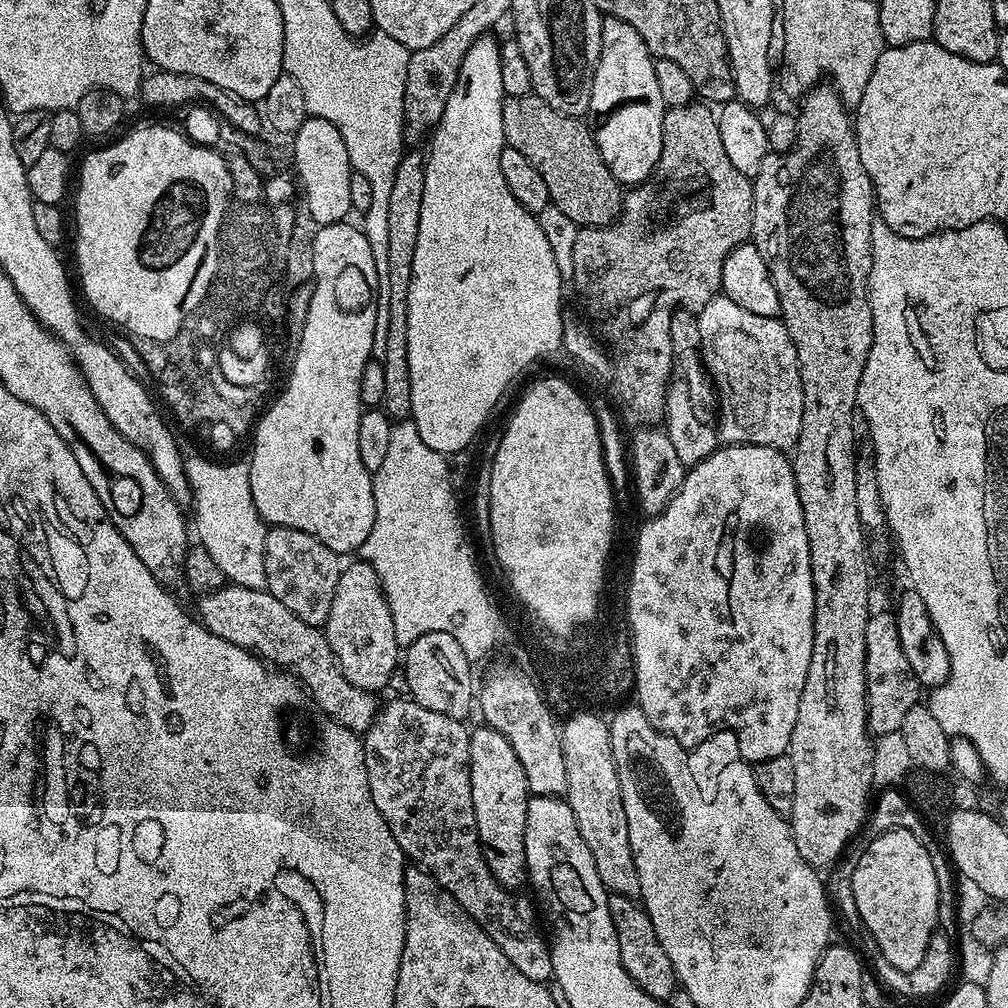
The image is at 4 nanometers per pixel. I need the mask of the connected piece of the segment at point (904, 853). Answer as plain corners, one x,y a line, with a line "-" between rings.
902,829
868,840
853,876
853,898
862,923
876,939
879,955
903,972
913,972
928,957
928,943
940,918
940,891
925,847

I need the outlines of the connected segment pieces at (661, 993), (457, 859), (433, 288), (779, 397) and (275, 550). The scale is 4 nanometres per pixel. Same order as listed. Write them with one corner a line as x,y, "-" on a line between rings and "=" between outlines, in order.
612,894
609,895
608,905
614,930
618,934
618,954
622,954
622,966
626,974
630,974
636,985
650,994
650,998
671,1001
678,987
676,971
670,958
666,958
666,950
662,950
662,942
658,942
658,934
654,934
654,922
650,922
643,903
630,896
=
392,698
390,700
385,708
383,705
377,711
376,717
372,719
372,724
362,736
366,770
368,771
368,781
370,782
370,794
374,798
374,806
378,806
382,818
386,818
386,826
390,826
390,834
394,834
394,838
398,842
400,849
404,851
405,857
413,865
425,868
460,903
462,910
466,910
466,914
470,914
470,918
474,918
474,922
478,922
478,926
482,926
482,930
486,930
486,934
490,934
494,946
498,946
498,950
502,950
502,954
506,954
506,958
510,958
510,963
520,973
526,974
526,978
534,978
534,982
538,982
539,984
548,984
553,979
552,949
549,941
546,939
545,933
543,936
540,933
539,926
536,925
536,916
538,920
537,905
531,899
529,899
530,901
520,900
515,904
512,901
513,893
509,889
503,888
494,878
494,874
490,874
490,866
486,866
486,858
480,849
478,826
474,818
472,791
470,790
470,732
466,727
465,721
446,718
446,714
437,714
434,710
426,710
426,706
422,706
417,700
411,698
=
485,34
470,46
462,66
458,70
458,82
446,102
446,110
439,124
431,133
432,149
427,149
424,161
426,174
426,191
422,194
422,222
418,222
418,247
414,249
414,270
410,278
408,295
408,361
410,362
410,402
412,403
411,421
418,430
418,438
430,446
430,450
451,454
460,452
480,432
480,427
488,420
488,415
496,408
496,403
504,396
504,391
512,384
512,379
523,368
528,368
539,356
559,349
564,342
564,321
566,313
560,309
560,283
562,277
554,254
550,254
550,242
542,234
539,219
528,212
510,194
506,178
502,178
500,159
506,147
502,130
502,106
506,99
502,90
502,66
500,65
500,44
492,41
491,35
=
717,294
698,312
701,331
700,356
719,397
718,436
725,445
753,444
781,450
795,449
802,430
804,395
796,344
790,338
783,319
742,310
738,302
=
268,528
264,547
266,574
262,584
290,614
298,614
302,622
323,629
326,618
330,618
330,605
334,603
334,589
342,567
341,553
330,550
310,534
293,528

